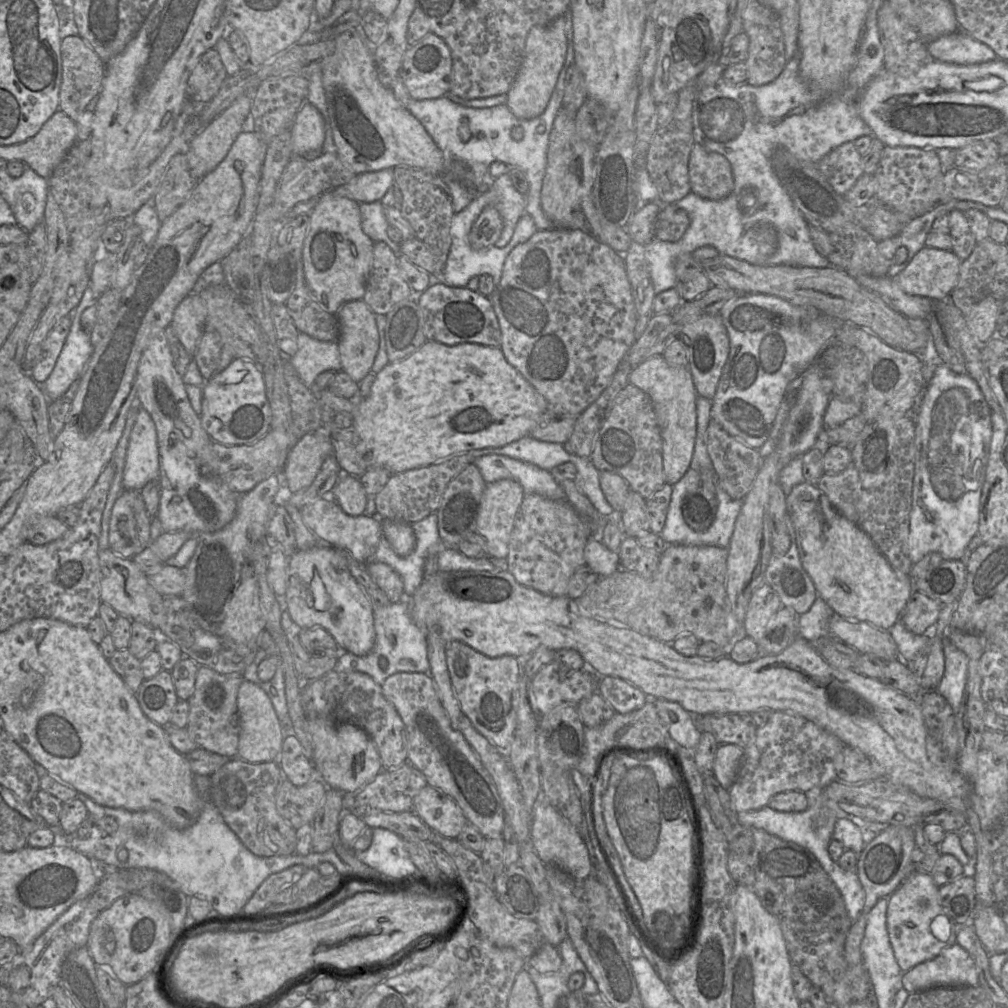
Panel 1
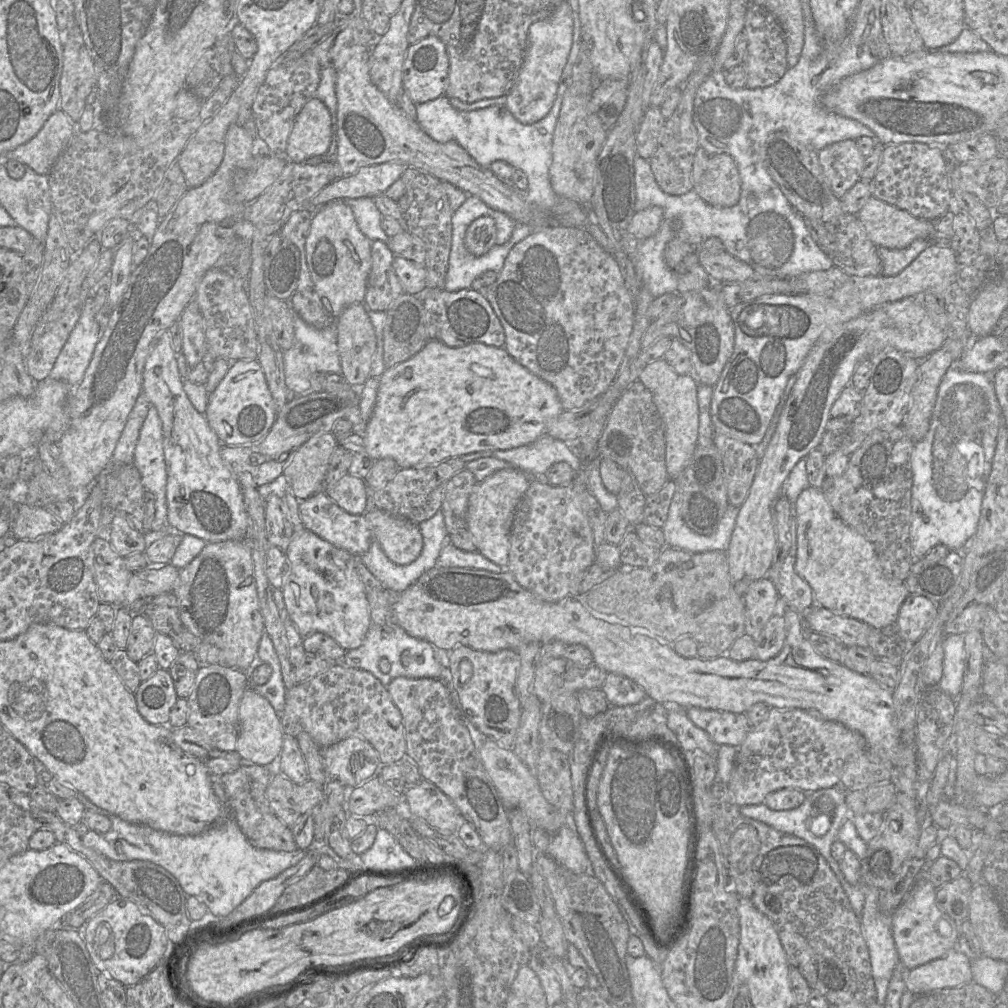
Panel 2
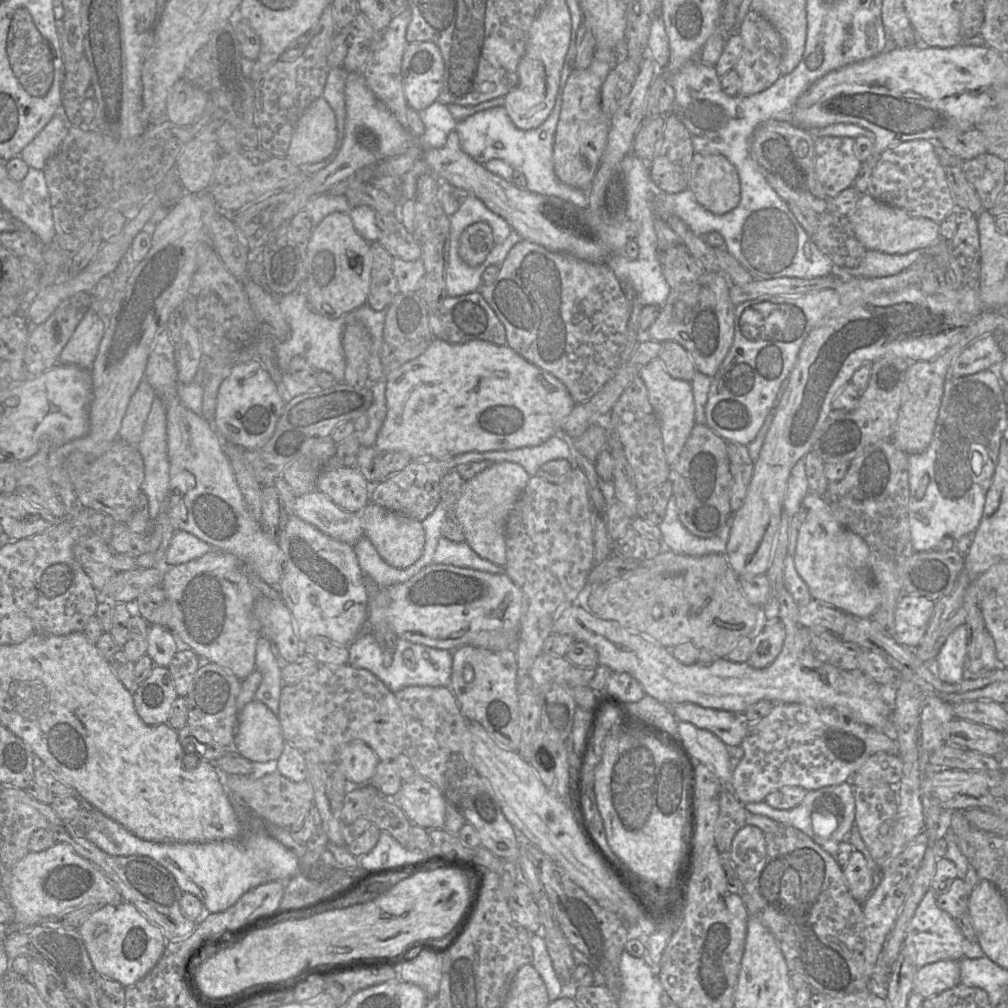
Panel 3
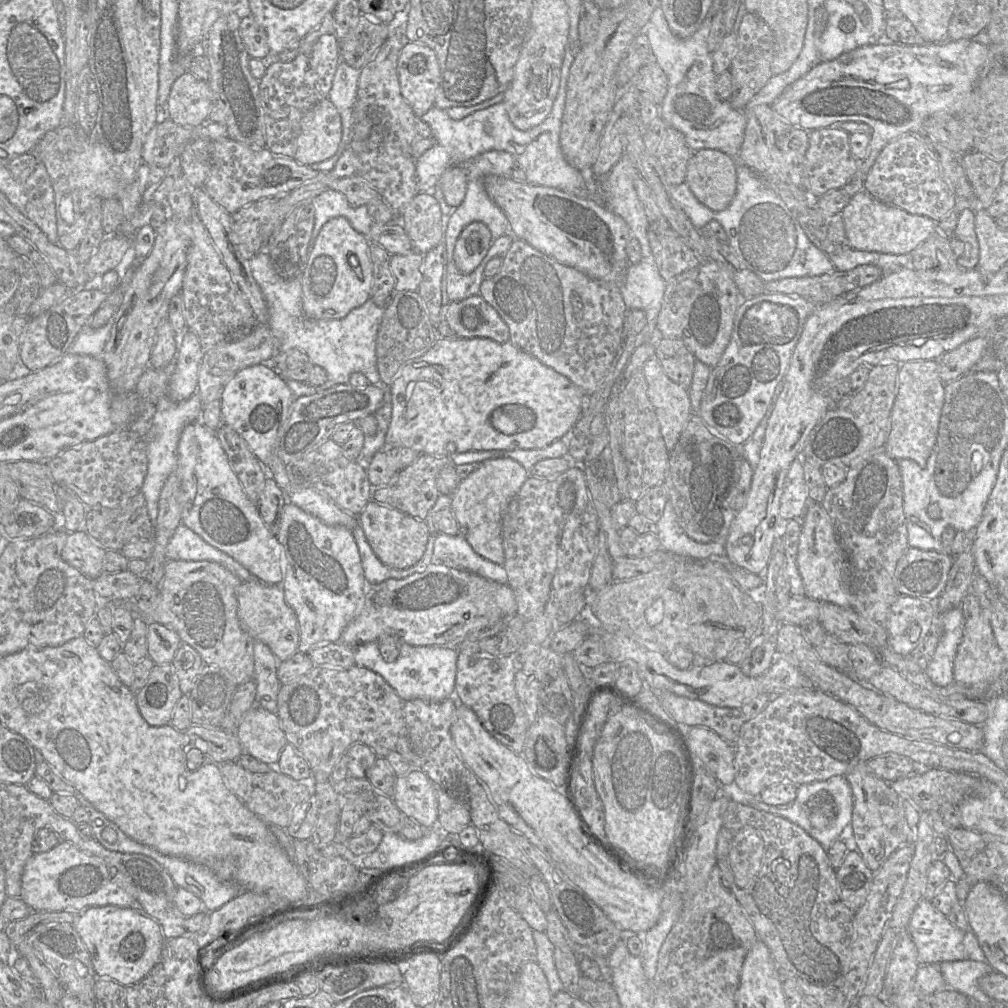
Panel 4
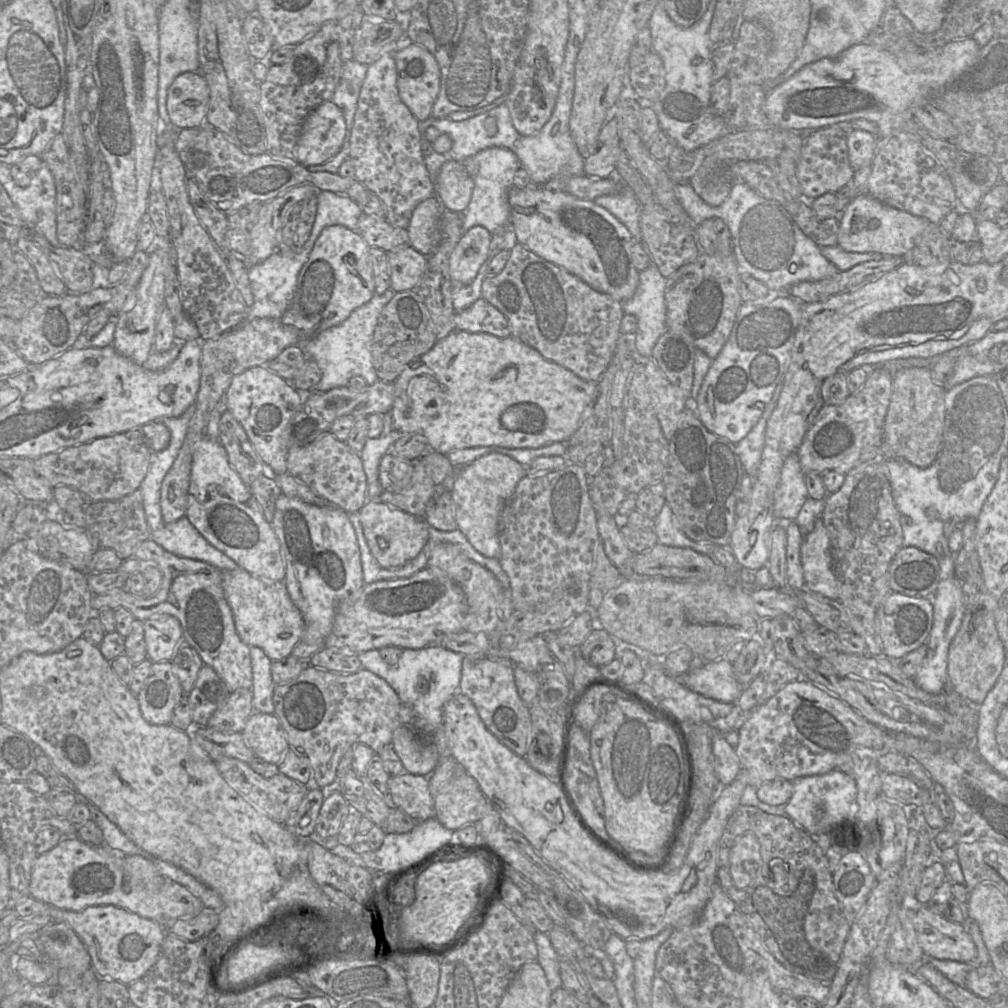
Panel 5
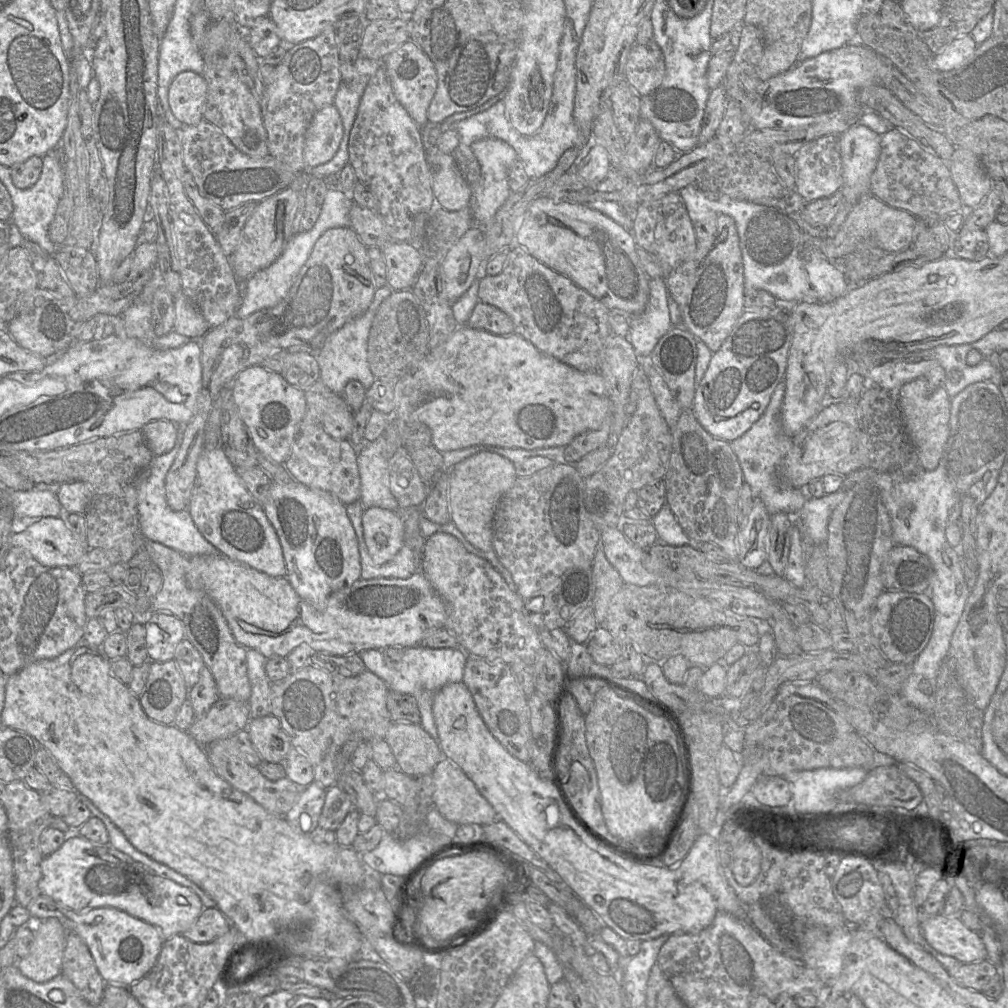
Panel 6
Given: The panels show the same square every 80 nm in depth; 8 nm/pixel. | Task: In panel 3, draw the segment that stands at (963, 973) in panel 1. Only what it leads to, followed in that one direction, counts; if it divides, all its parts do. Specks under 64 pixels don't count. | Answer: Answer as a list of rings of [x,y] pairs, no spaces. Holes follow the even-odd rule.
[[[940,960],[917,969],[913,979],[913,993],[927,999],[958,984],[960,984],[959,961]]]

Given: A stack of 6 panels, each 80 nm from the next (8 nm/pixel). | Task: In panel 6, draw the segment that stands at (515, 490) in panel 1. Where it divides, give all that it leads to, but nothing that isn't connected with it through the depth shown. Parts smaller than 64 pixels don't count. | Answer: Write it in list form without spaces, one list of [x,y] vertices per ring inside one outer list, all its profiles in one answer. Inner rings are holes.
[[[480,451],[455,464],[449,472],[451,521],[477,549],[493,549],[493,520],[499,501],[517,478],[515,465],[492,451]]]

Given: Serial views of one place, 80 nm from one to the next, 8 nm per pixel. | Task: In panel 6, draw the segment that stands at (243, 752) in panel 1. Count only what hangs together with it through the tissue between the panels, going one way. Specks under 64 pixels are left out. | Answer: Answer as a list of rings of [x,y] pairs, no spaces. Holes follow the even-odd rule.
[[[272,714],[250,719],[246,730],[262,761],[281,763],[292,748],[289,736]]]

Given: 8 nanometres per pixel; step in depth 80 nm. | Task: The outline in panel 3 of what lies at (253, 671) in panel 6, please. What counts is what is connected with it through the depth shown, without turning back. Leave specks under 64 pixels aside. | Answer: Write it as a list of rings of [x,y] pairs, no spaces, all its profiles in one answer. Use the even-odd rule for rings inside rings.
[[[261,636],[256,646],[255,669],[262,674],[262,682],[255,693],[255,699],[265,704],[277,716],[280,694],[284,685],[281,666],[282,662],[271,641]]]

